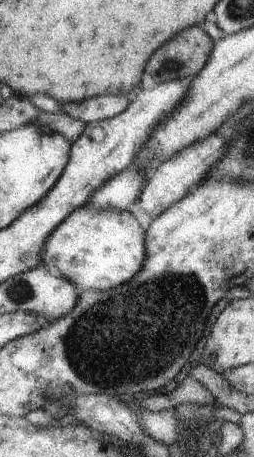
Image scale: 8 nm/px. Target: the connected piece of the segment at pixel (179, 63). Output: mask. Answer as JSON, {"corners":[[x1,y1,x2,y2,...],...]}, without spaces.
{"corners":[[200,26,186,29,150,57,150,61,146,63,146,73,152,75,156,83,190,77,190,75,196,76,206,65,212,50,212,38]]}

